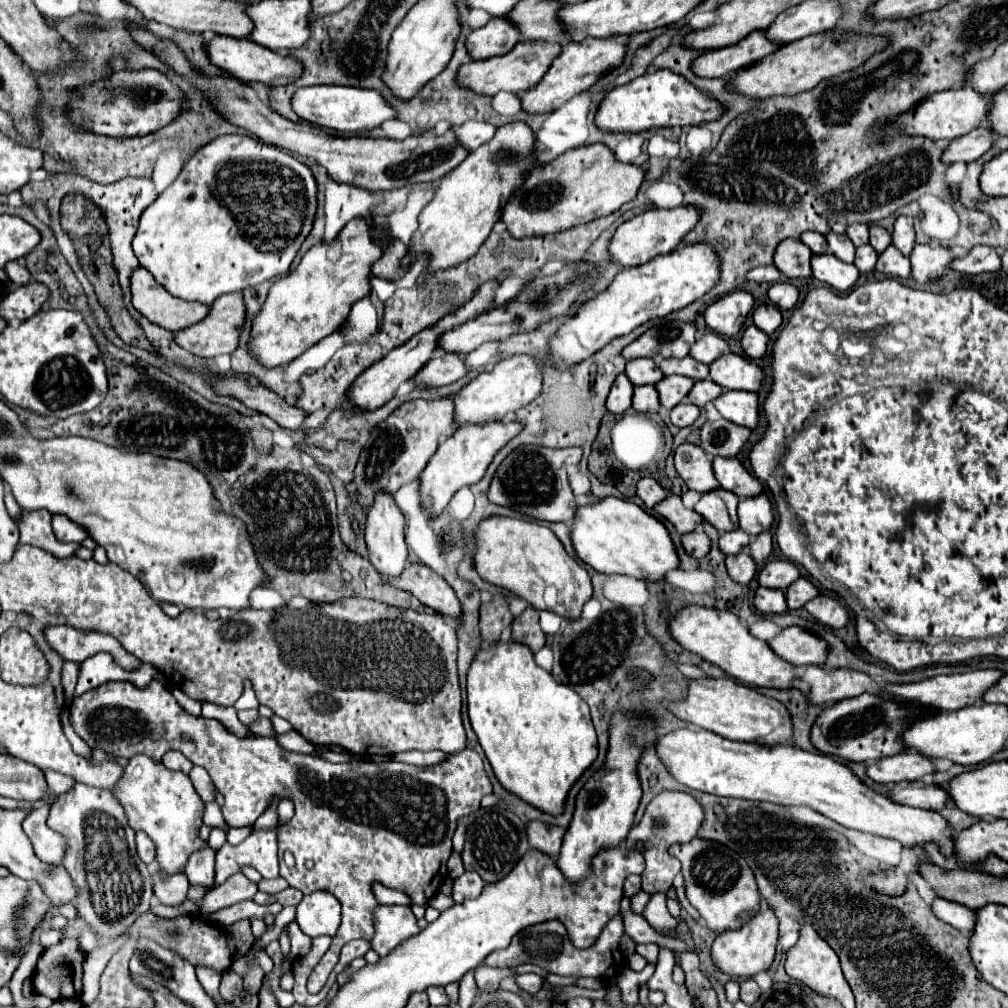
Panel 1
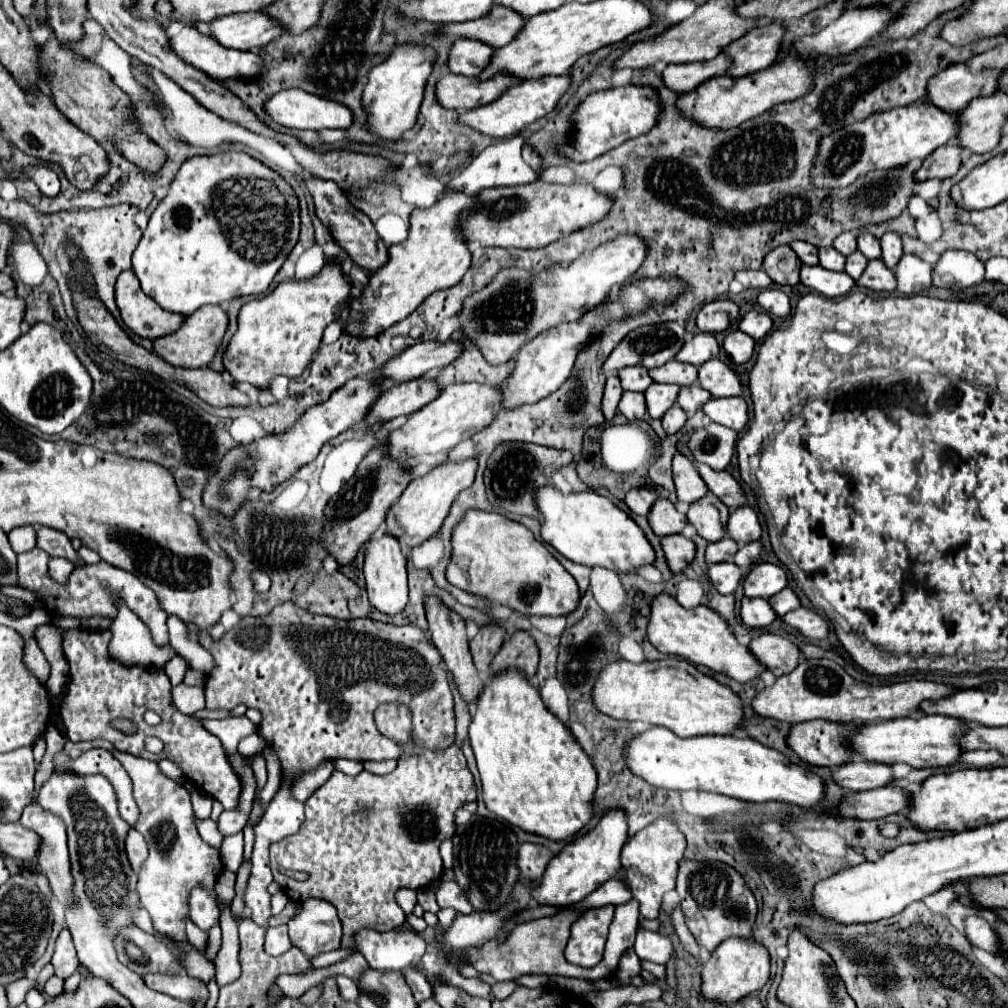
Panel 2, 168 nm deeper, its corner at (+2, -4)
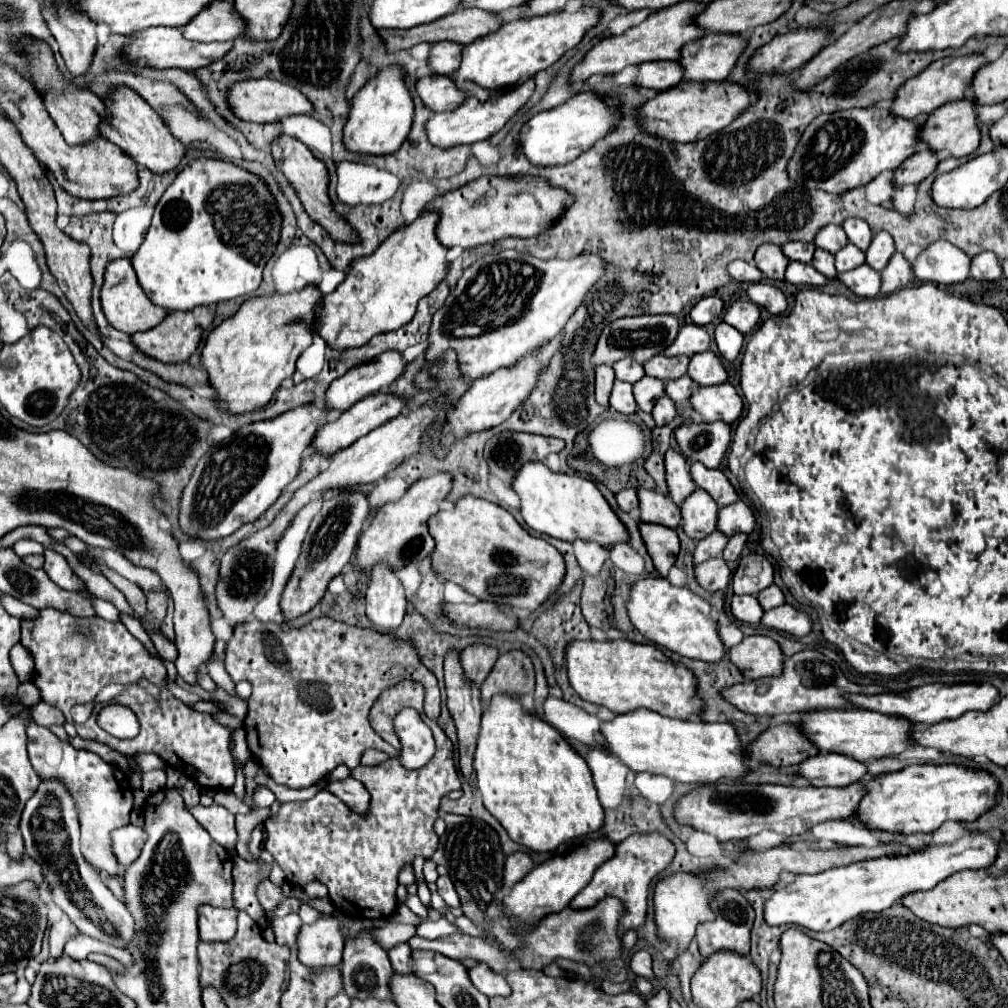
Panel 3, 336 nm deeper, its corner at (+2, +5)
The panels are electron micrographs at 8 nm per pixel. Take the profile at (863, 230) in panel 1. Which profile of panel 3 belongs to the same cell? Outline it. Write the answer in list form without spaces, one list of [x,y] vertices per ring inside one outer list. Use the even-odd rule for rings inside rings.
[[[829,224],[829,226],[821,228],[821,232],[817,232],[817,236],[815,236],[815,246],[825,248],[831,254],[839,252],[847,242],[849,242],[847,234],[843,232],[841,226],[835,226],[835,224]]]

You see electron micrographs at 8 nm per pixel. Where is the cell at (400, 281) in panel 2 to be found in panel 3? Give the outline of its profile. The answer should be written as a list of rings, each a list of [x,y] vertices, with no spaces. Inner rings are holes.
[[[423,212],[415,222],[397,228],[371,256],[353,262],[345,282],[325,296],[323,310],[317,314],[321,320],[317,332],[331,348],[345,350],[367,344],[375,334],[397,330],[415,316],[417,302],[433,292],[449,272],[447,248],[435,236],[437,220],[437,212]]]

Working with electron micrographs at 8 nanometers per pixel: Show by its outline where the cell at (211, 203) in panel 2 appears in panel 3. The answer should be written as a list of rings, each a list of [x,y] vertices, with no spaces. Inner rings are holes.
[[[219,158],[191,160],[165,190],[155,206],[149,232],[131,258],[137,280],[145,294],[165,310],[191,310],[201,304],[217,304],[251,294],[261,284],[261,274],[275,254],[281,236],[283,216],[269,186],[245,168]]]

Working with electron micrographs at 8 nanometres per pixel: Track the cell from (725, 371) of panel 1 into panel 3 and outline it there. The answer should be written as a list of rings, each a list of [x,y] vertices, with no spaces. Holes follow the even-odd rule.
[[[711,350],[701,352],[701,354],[693,354],[687,374],[699,386],[719,385],[727,382],[727,370],[723,368],[721,358]]]

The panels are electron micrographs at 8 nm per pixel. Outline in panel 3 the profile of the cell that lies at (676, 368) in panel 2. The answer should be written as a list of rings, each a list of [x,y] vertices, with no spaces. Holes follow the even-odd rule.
[[[659,354],[655,358],[651,358],[649,362],[645,362],[645,372],[653,378],[659,378],[663,382],[667,380],[675,380],[687,374],[687,366],[689,366],[689,356],[665,356]]]

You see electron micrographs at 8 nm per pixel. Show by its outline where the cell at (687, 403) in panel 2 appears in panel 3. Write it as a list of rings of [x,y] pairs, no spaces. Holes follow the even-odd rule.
[[[689,376],[665,382],[665,392],[675,402],[687,402],[691,398],[691,394],[693,394],[693,388],[695,388],[695,382]]]

